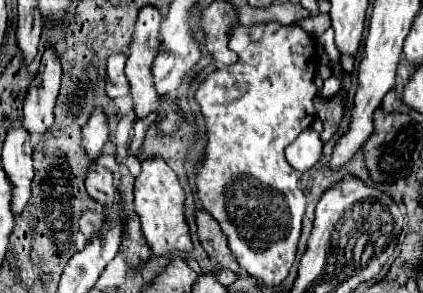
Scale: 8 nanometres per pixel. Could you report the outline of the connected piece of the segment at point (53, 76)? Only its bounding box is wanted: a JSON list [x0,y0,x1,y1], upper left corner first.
[22,49,60,135]

